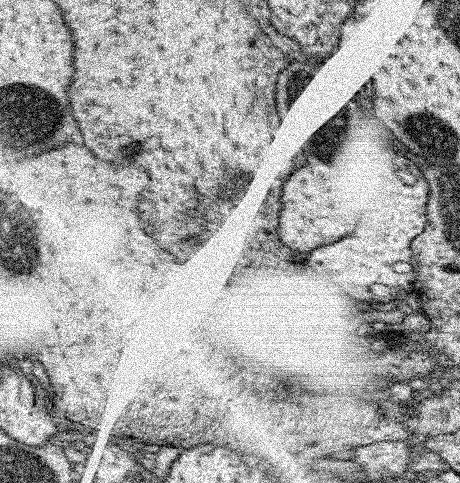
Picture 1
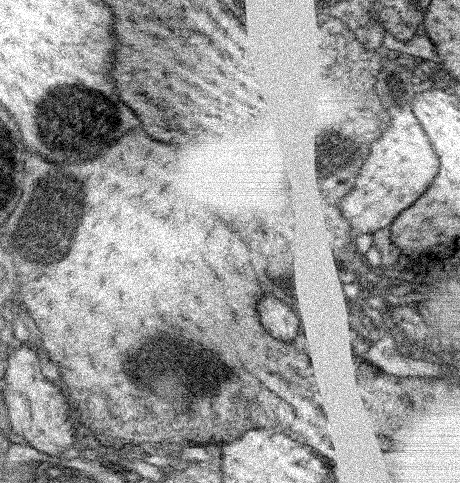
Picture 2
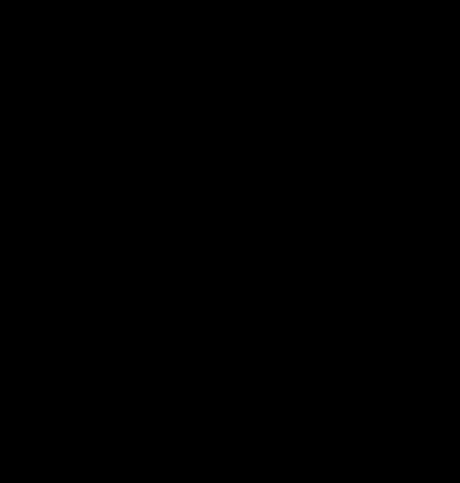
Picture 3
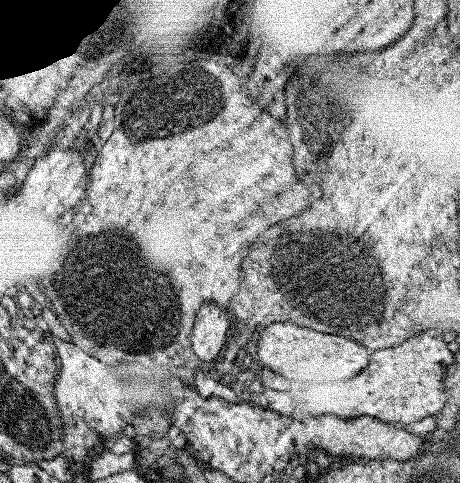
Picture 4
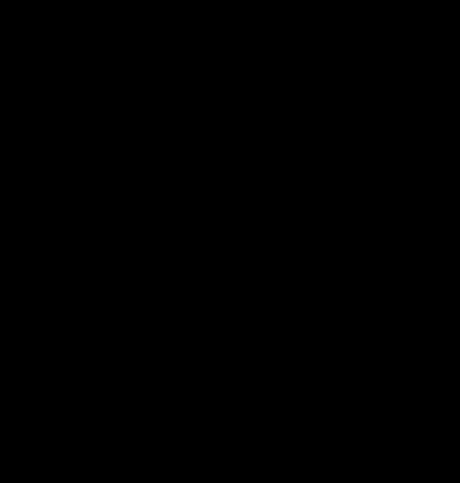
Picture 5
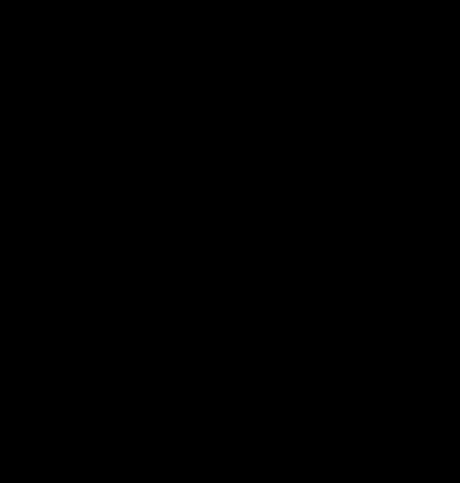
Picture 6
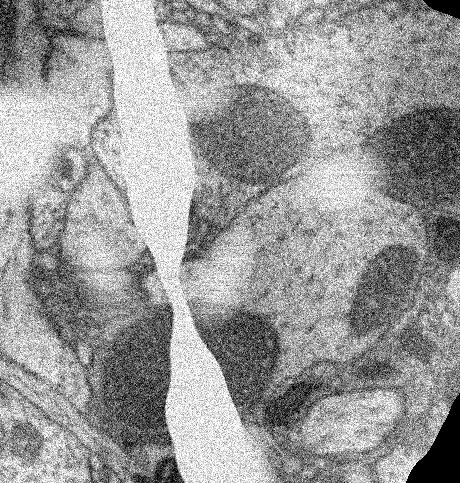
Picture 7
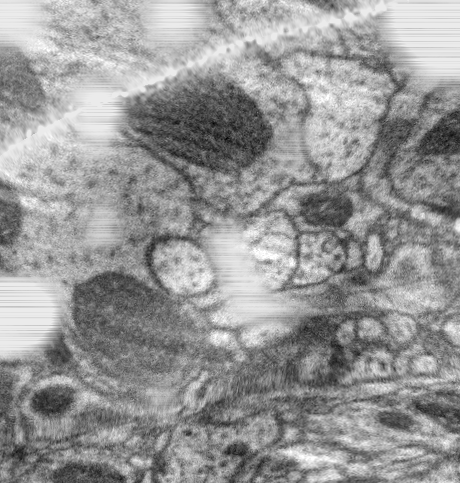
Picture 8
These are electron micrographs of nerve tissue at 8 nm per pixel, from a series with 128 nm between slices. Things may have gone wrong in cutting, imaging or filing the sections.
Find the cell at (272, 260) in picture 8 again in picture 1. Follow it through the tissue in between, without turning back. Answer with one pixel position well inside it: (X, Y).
(322, 203)

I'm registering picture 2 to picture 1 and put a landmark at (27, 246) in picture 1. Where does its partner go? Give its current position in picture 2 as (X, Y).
(69, 246)

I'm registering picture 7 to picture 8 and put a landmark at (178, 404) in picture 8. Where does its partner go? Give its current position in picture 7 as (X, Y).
(96, 417)

